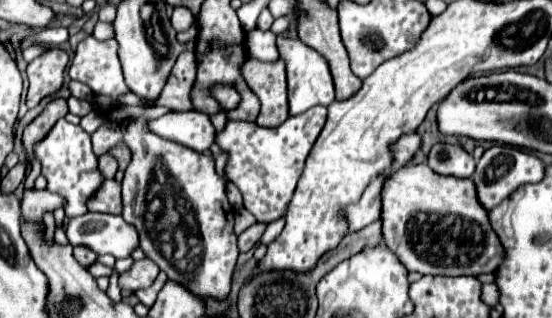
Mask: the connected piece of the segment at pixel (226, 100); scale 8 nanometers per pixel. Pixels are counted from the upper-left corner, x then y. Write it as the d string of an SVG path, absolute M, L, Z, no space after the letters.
M214 85L212 87L212 97L220 103L224 111L232 111L240 103L240 93L236 91L234 85Z

